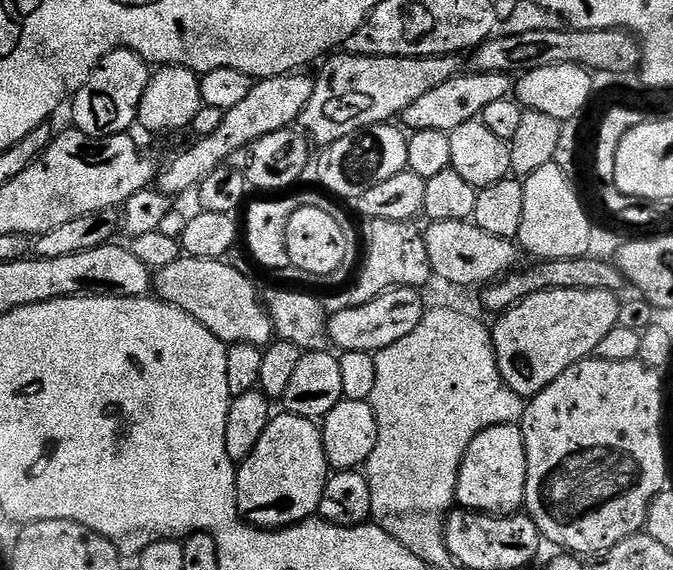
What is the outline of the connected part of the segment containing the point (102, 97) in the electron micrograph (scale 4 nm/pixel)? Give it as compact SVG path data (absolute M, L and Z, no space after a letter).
M116 48L110 54L106 54L98 62L98 66L90 74L90 78L76 92L72 104L72 120L77 129L85 132L87 136L113 136L114 134L125 134L129 131L131 124L137 123L136 115L138 106L142 102L142 94L146 94L146 86L152 80L153 69L147 60L141 58L136 52L129 48Z

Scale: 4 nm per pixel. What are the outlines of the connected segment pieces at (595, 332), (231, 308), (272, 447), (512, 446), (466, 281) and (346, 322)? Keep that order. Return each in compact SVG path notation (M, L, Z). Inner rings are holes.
M547 288L545 292L530 294L521 304L509 308L499 317L495 325L491 325L492 345L496 351L498 370L510 386L521 398L537 396L558 374L570 370L580 360L589 359L595 353L598 342L610 334L620 323L620 306L622 300L617 293L610 290L558 290Z
M181 255L178 262L166 266L166 270L158 270L154 273L154 292L159 299L166 304L178 306L178 310L186 310L210 334L214 334L225 344L258 344L267 346L273 343L272 319L268 316L268 309L262 299L261 293L256 293L252 280L240 268L226 266L221 260L207 260L206 258L194 258L193 256Z
M287 414L273 415L268 421L262 438L258 438L258 446L250 450L246 459L239 461L236 470L236 505L241 517L252 527L283 530L315 517L319 513L322 490L330 475L330 465L326 458L320 430L321 425L315 420Z
M519 423L490 426L470 442L462 458L456 487L456 504L469 512L494 516L516 514L524 508L526 446Z
M466 220L458 222L431 222L423 229L426 254L430 254L432 275L437 281L472 288L475 284L487 286L517 267L518 248L513 241L494 238L478 225Z
M391 288L389 292L378 294L370 302L362 306L340 306L328 317L328 338L333 349L340 352L371 352L373 354L386 350L386 346L394 346L394 342L406 338L418 322L422 322L426 311L426 303L419 288Z

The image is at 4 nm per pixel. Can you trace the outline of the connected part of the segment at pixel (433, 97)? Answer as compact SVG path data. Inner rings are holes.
M467 71L465 74L450 78L450 82L442 82L442 86L434 86L434 90L422 94L415 102L410 102L402 114L403 127L409 133L422 130L442 130L449 133L458 130L462 122L477 119L490 102L507 100L513 95L514 80L512 76L497 72ZM467 72L469 72L467 74ZM408 127L408 128L407 128Z

